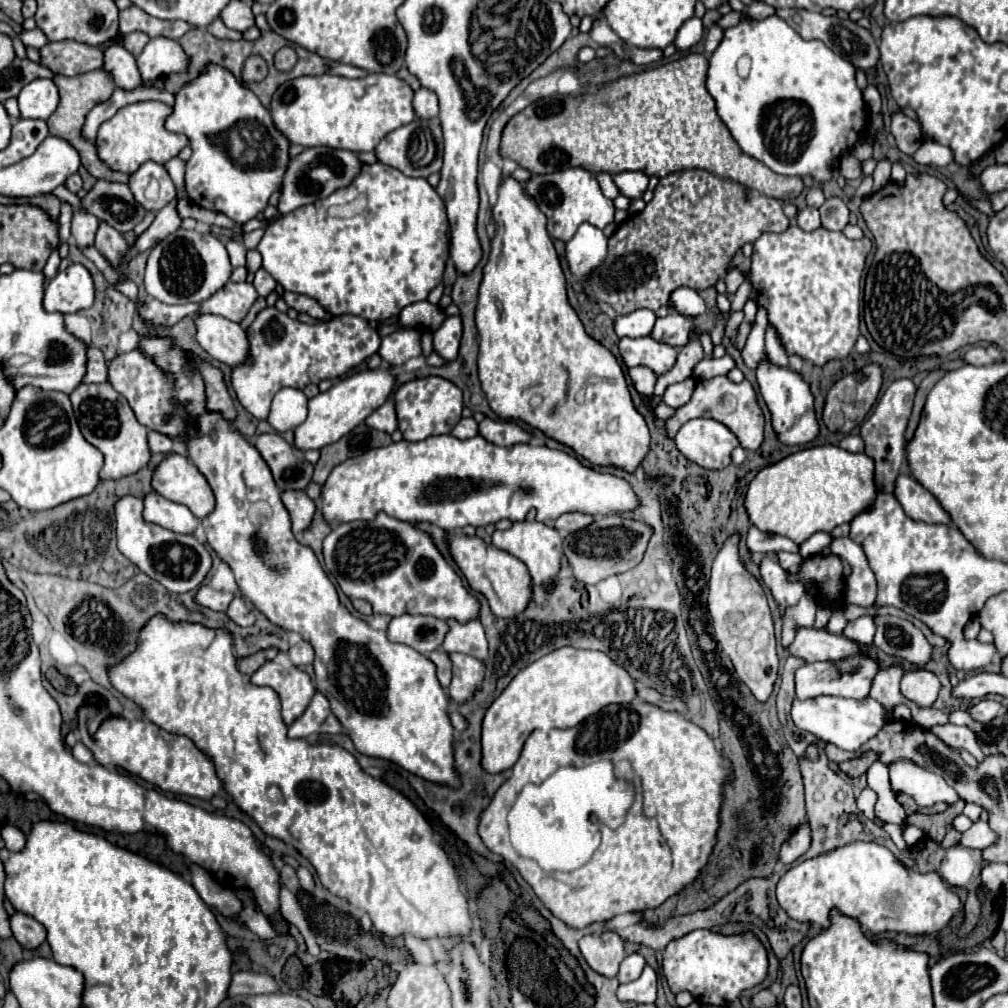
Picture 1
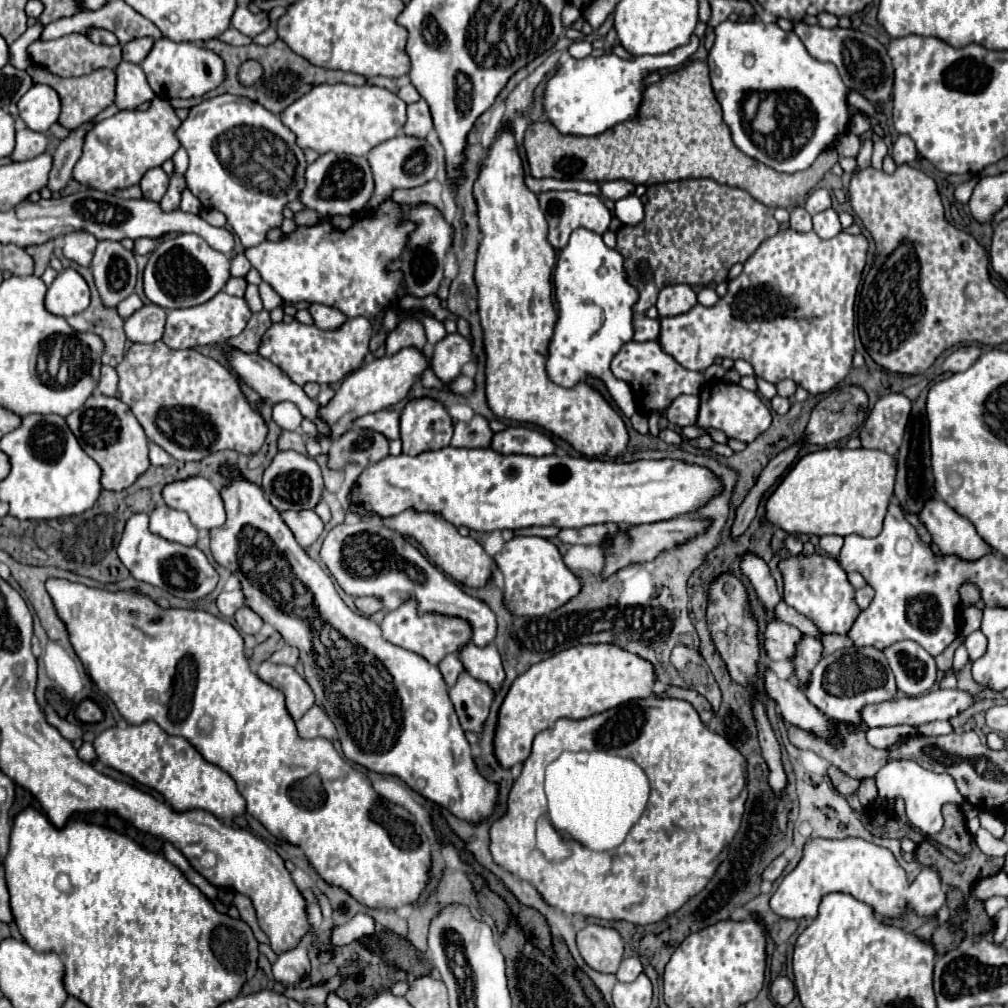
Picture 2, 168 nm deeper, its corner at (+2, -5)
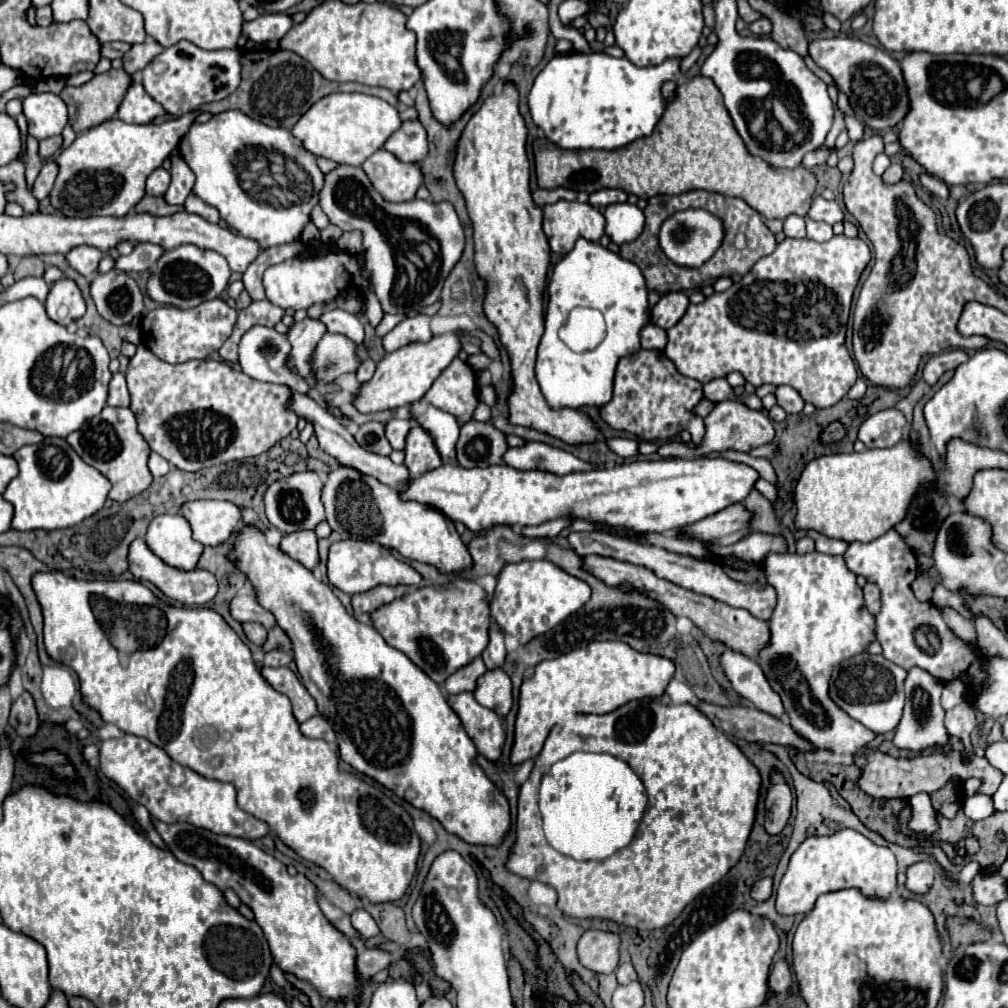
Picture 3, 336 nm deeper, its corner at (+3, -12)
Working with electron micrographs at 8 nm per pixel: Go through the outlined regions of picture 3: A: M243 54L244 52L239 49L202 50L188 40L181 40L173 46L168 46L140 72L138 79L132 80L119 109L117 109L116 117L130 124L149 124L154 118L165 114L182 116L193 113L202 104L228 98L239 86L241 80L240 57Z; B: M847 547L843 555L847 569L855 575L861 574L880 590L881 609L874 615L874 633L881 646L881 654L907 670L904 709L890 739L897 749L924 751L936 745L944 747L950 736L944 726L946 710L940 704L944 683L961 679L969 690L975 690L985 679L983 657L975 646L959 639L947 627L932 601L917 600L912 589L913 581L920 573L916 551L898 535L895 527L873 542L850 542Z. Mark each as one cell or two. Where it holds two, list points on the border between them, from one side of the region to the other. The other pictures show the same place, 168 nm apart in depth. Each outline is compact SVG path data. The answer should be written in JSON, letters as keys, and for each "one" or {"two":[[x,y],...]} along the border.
{"A":{"two":[[137,79],[151,96],[166,113]]},"B":{"two":[[907,671],[914,666],[922,667],[943,683]]}}

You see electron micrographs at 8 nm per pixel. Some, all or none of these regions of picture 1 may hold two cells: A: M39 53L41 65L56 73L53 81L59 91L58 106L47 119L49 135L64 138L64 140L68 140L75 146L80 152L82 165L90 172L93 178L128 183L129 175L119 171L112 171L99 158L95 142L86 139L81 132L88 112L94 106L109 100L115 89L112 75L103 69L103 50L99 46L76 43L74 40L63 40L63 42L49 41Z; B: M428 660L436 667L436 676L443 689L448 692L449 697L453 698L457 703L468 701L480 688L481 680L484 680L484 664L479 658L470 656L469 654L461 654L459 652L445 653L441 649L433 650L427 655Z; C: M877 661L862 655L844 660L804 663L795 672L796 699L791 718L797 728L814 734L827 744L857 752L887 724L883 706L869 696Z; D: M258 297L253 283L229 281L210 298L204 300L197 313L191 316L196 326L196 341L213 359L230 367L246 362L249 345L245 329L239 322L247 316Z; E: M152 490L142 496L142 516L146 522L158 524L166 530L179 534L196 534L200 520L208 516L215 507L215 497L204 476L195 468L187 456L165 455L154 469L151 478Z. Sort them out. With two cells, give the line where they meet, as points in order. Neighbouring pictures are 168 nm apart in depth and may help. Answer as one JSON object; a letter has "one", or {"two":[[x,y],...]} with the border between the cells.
{"A":{"two":[[102,69],[92,69],[74,76],[56,75]]},"B":{"two":[[448,653],[448,659],[451,663],[451,676],[446,690]]},"C":{"two":[[868,695],[862,699],[829,694],[815,695],[808,699],[796,699]]},"D":{"two":[[197,313],[216,313],[238,323]]},"E":{"two":[[153,490],[171,501],[182,503],[199,520]]}}

